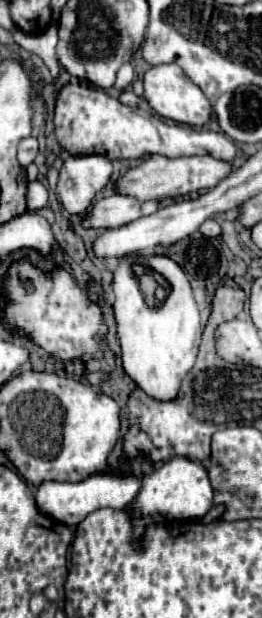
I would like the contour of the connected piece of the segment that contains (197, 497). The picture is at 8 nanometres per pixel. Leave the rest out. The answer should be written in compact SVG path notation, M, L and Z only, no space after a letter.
M181 455L171 457L159 469L155 469L147 479L143 479L141 491L131 505L135 537L143 535L147 523L151 521L161 523L163 519L193 519L193 517L201 519L211 509L213 497L215 497L215 491L211 487L209 473L201 463Z

